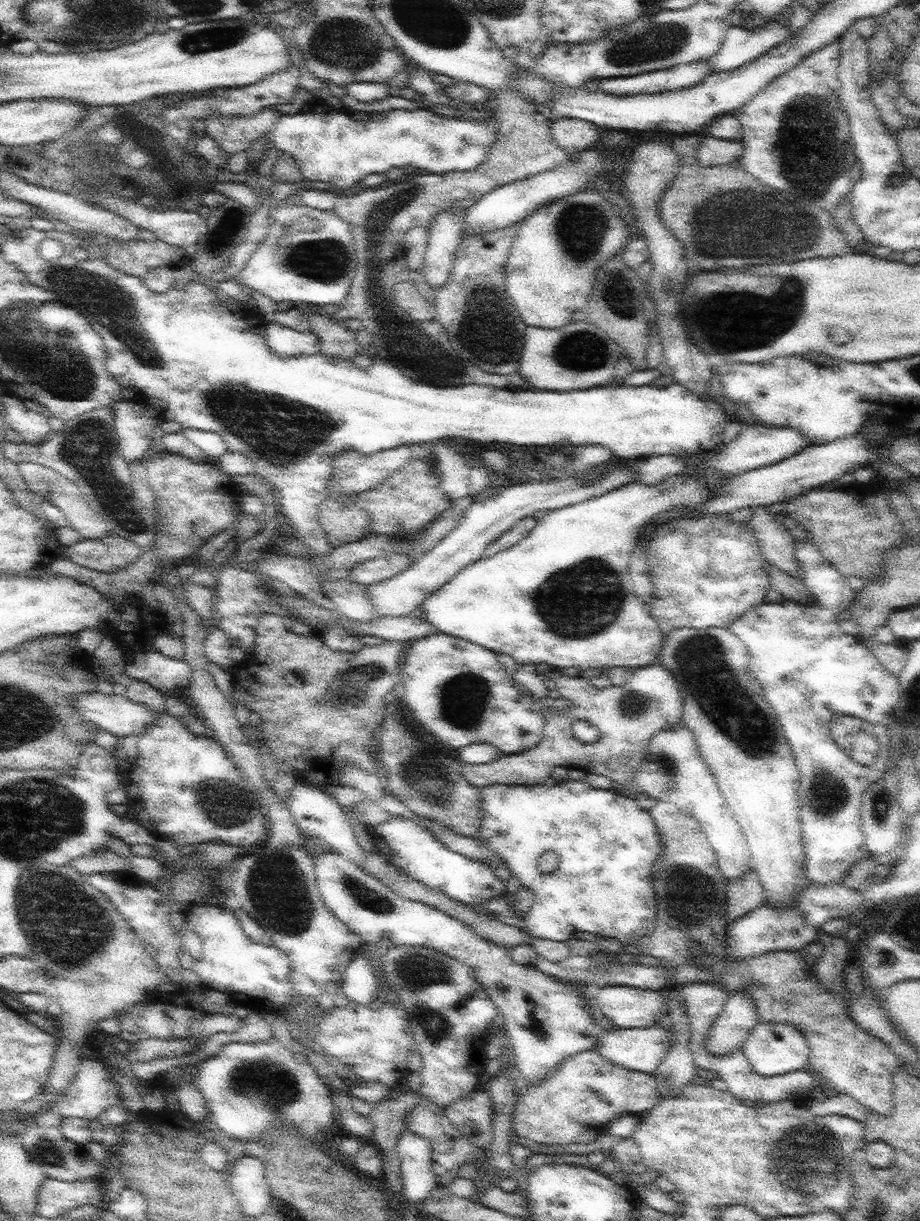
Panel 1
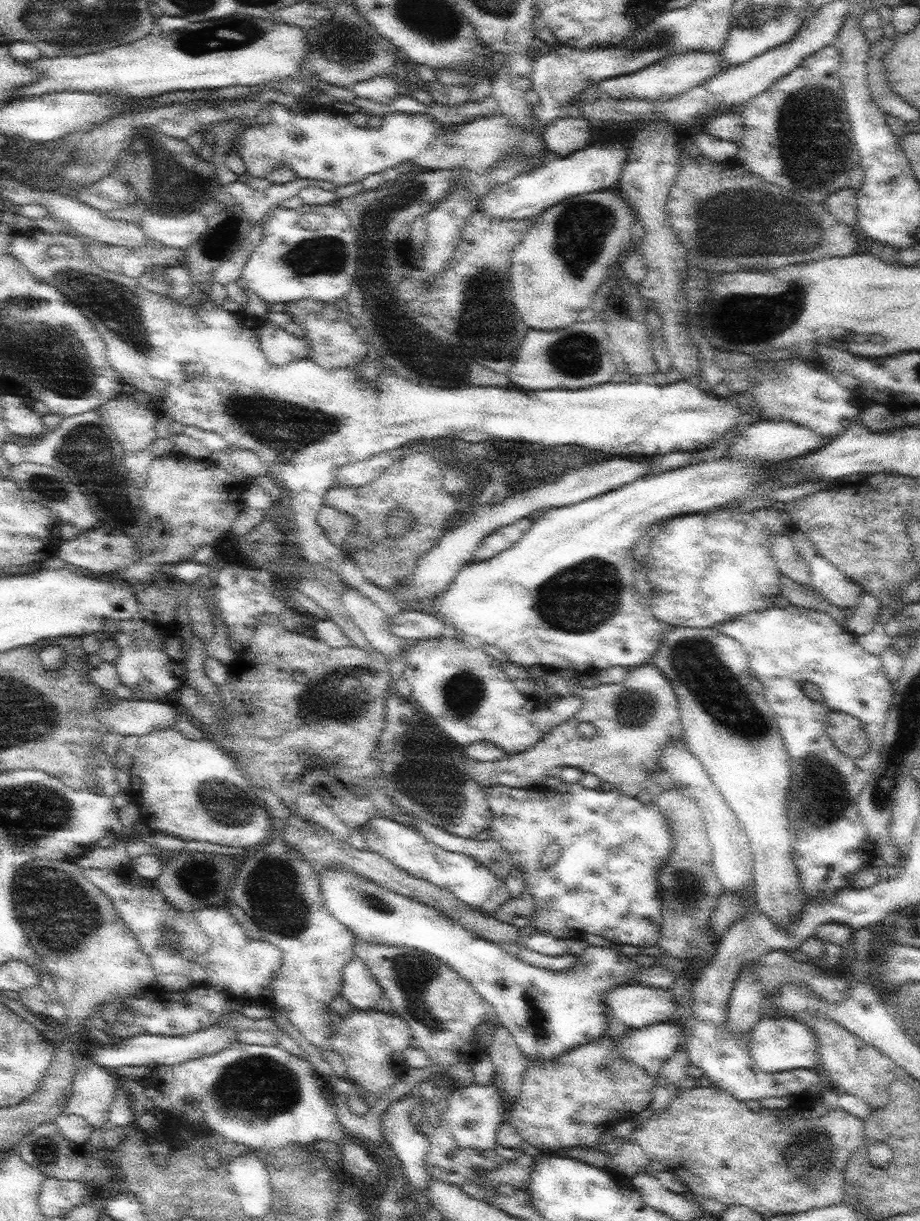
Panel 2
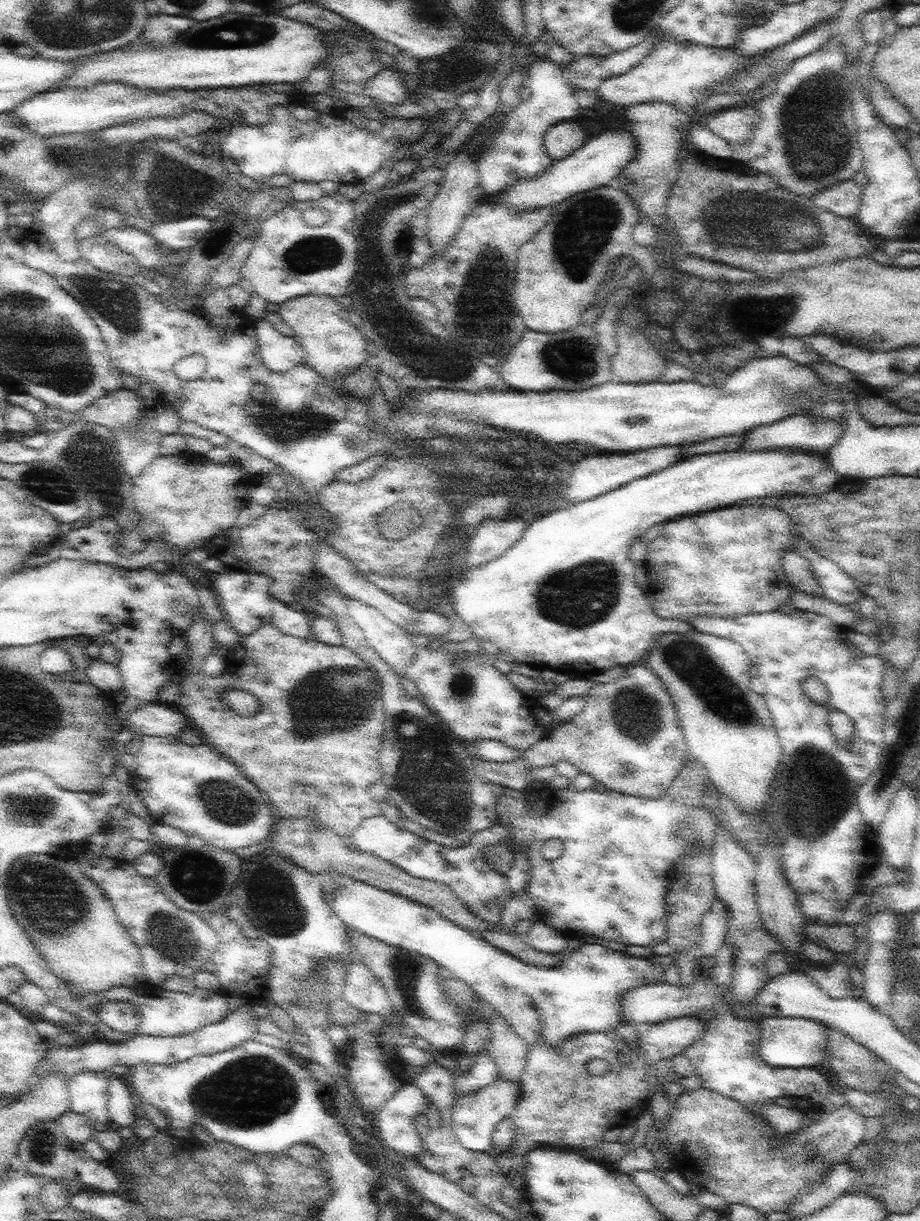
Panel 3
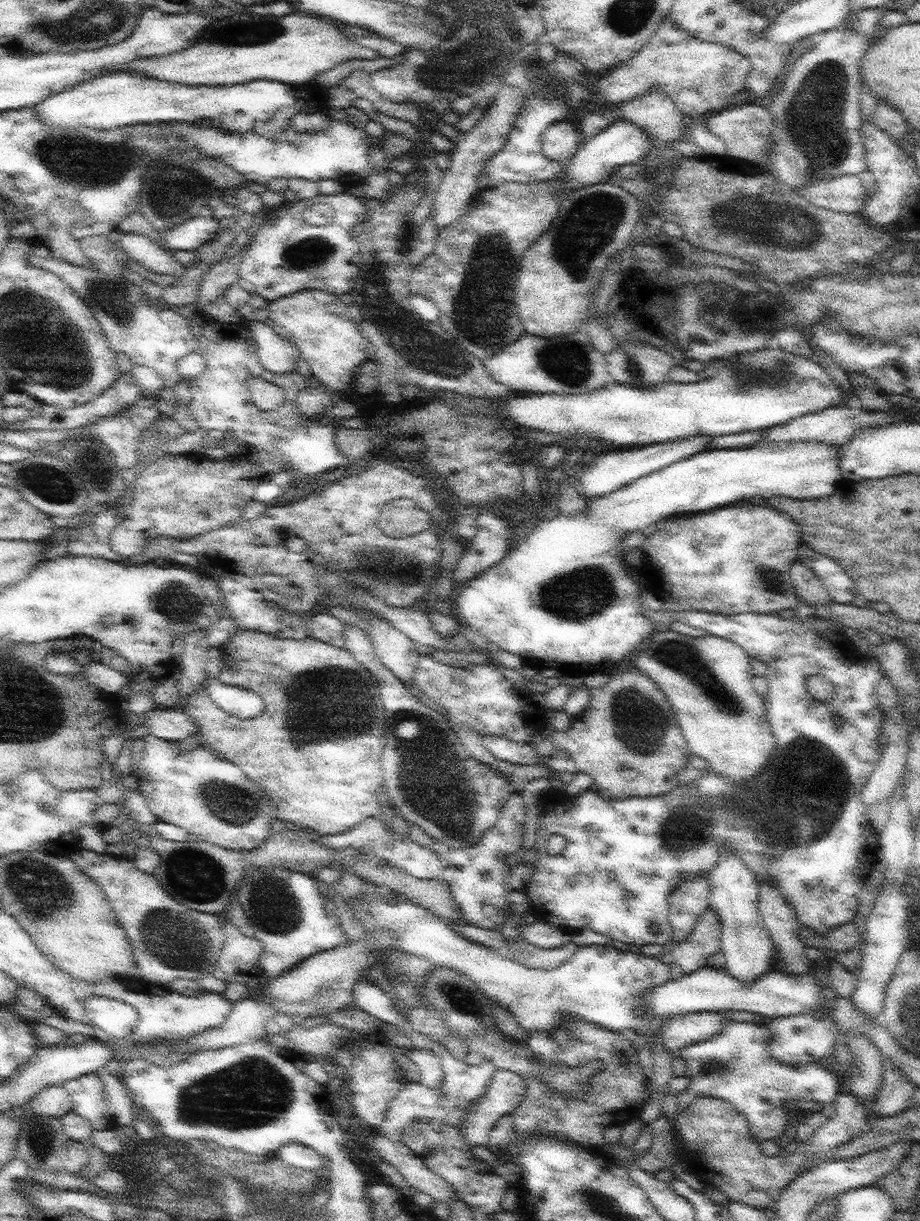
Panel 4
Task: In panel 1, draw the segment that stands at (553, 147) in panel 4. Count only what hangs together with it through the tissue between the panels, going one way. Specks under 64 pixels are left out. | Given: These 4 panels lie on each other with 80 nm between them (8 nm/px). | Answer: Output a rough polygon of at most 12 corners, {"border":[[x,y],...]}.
{"border":[[559,117],[551,130],[556,145],[574,154],[602,136],[597,125]]}

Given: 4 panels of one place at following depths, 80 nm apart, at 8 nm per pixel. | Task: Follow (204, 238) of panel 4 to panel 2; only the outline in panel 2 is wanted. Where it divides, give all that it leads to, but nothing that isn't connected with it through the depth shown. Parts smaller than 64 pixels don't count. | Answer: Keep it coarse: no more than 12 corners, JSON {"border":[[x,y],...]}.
{"border":[[146,210],[140,226],[153,243],[184,250],[206,232],[200,212]]}

